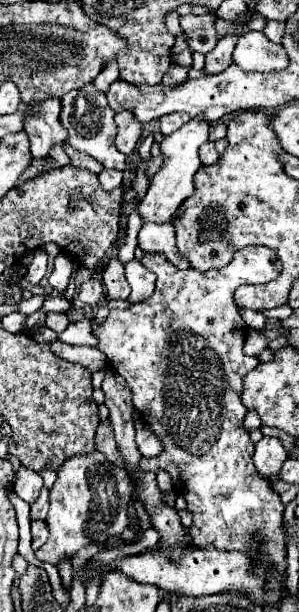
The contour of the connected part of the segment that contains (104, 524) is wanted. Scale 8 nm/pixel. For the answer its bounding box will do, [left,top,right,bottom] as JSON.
[36,452,132,566]

